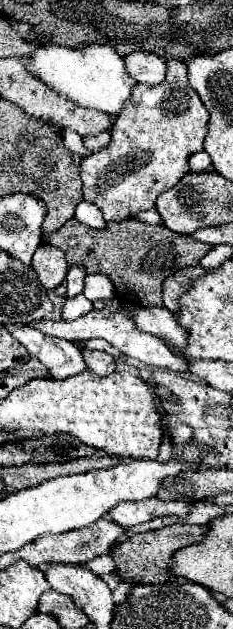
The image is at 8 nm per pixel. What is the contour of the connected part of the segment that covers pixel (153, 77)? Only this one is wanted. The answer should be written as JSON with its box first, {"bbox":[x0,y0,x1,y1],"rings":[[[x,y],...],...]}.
{"bbox":[125,52,165,86],"rings":[[[131,52],[125,56],[127,72],[143,84],[157,86],[165,80],[165,60],[151,52]]]}

